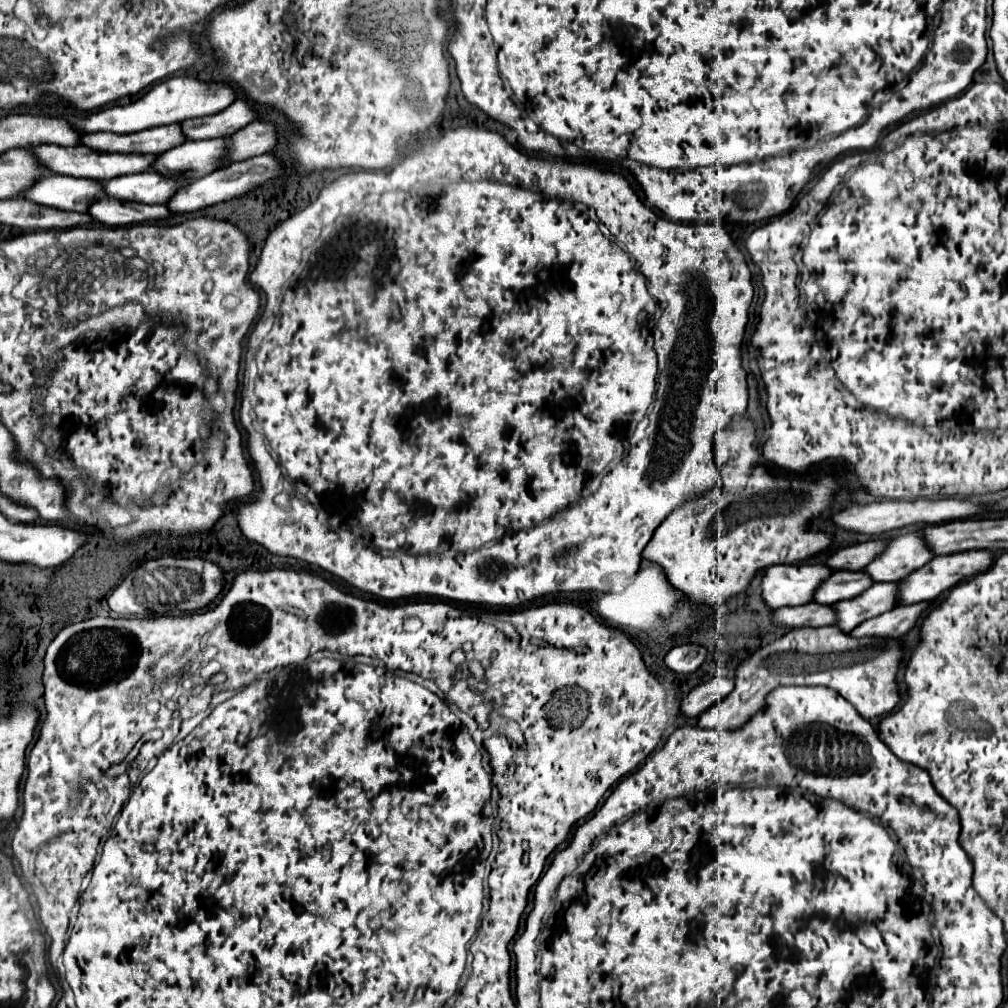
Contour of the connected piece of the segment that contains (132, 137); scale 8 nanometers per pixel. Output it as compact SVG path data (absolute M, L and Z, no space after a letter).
M179 124L147 128L133 134L113 134L113 132L93 132L85 134L83 144L101 152L121 152L121 154L163 154L173 146L183 144L187 138L181 134Z

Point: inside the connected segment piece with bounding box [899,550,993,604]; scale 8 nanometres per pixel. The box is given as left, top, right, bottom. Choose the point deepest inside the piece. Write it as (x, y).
(943, 572)

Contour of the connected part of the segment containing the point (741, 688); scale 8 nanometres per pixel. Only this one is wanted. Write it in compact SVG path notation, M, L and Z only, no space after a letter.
M837 626L795 628L747 658L735 672L735 690L703 712L697 726L717 732L741 728L765 706L767 694L779 686L827 686L851 702L865 720L873 720L889 714L901 700L897 686L901 662L901 638L853 638Z

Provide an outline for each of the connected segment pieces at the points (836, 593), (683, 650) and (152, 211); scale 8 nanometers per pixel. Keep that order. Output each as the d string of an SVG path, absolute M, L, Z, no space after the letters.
M837 570L831 574L829 580L825 580L821 584L821 588L815 592L813 600L819 604L835 604L841 600L855 598L857 594L861 594L871 584L873 584L873 580L863 570L861 572Z
M683 644L667 652L665 664L677 674L691 674L705 662L705 658L707 658L707 650L703 646Z
M101 198L93 202L89 214L97 218L97 222L107 226L129 226L153 220L169 218L169 210L165 206L151 206L151 204L137 204L137 202L117 202L117 198Z

